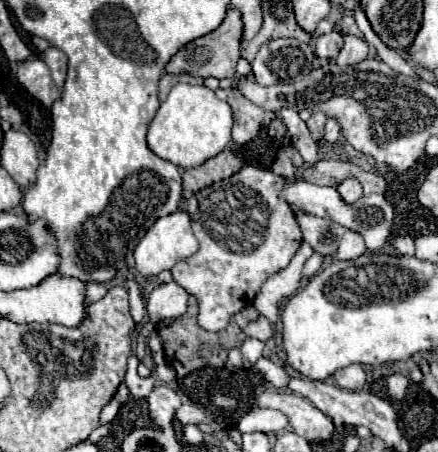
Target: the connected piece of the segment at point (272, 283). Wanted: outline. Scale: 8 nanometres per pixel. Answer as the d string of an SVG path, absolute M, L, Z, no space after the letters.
M303 242L301 248L297 250L297 254L293 256L293 260L289 262L289 266L283 268L283 270L279 270L277 274L273 274L263 284L263 290L255 296L253 306L273 326L279 322L279 304L297 292L297 288L301 284L301 268L309 260L311 254L313 254L313 248L307 242Z

